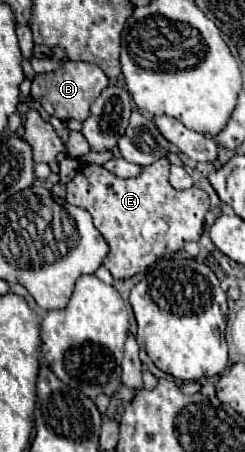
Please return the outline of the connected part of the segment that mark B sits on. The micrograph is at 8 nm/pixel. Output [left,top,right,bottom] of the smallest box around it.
[31,61,109,121]

